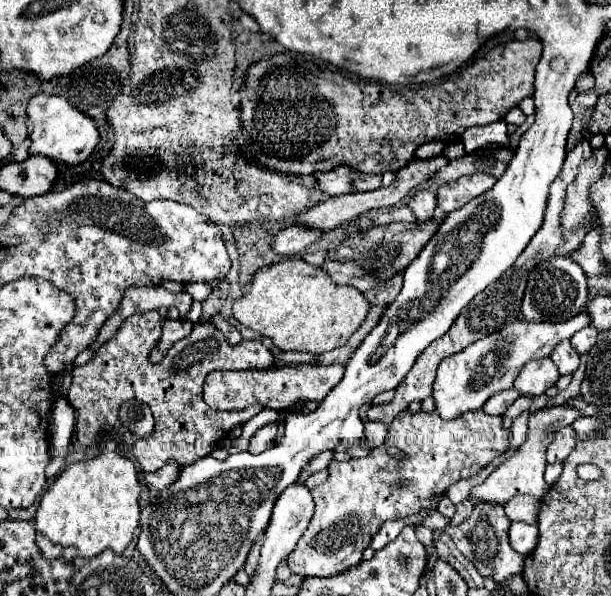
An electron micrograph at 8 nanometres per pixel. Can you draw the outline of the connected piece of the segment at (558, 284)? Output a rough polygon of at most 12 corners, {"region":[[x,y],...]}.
{"region":[[570,257],[540,263],[528,277],[528,323],[584,311],[586,275]]}

